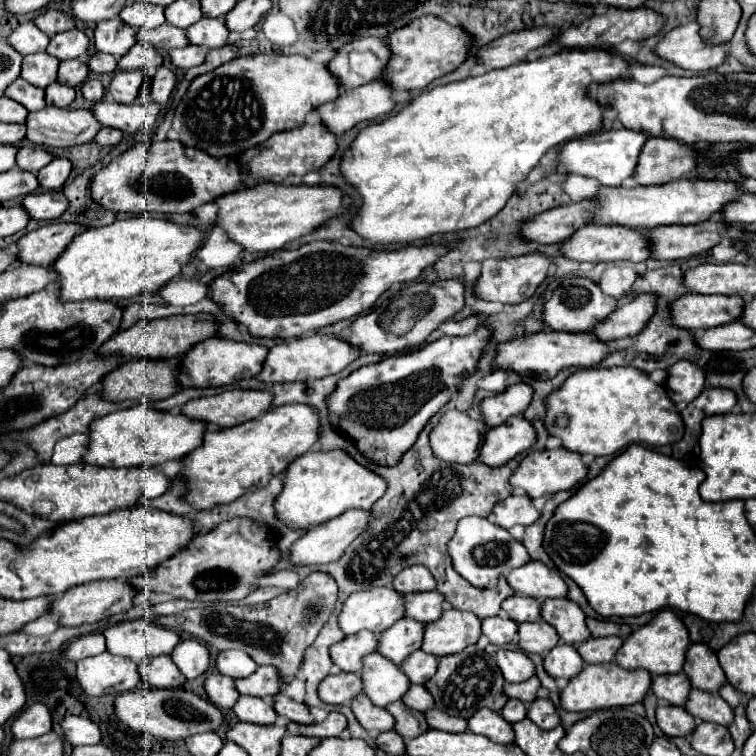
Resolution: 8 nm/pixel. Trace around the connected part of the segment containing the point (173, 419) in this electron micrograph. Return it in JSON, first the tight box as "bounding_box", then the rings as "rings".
{"bounding_box":[82,406,206,468],"rings":[[[134,406],[128,410],[120,410],[108,414],[100,420],[94,420],[88,428],[88,446],[86,454],[82,456],[82,464],[104,466],[104,468],[132,468],[132,466],[158,466],[166,460],[184,458],[188,452],[202,444],[206,424],[194,422],[184,414],[168,414],[158,412],[146,406]]]}

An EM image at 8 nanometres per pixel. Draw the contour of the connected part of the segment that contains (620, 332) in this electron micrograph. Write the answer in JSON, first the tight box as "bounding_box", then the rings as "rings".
{"bounding_box":[592,294,654,342],"rings":[[[640,294],[634,300],[620,304],[608,318],[604,318],[600,324],[594,326],[592,334],[600,342],[636,336],[636,332],[644,328],[644,324],[650,320],[652,314],[654,314],[654,296]]]}

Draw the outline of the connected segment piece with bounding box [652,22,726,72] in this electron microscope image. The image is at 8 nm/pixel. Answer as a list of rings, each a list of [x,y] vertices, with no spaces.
[[[696,22],[678,26],[674,30],[670,30],[656,46],[654,46],[654,54],[678,68],[684,70],[692,70],[692,72],[704,72],[704,70],[712,70],[718,68],[724,60],[724,46],[708,46],[702,44],[700,34],[698,34],[700,26]]]

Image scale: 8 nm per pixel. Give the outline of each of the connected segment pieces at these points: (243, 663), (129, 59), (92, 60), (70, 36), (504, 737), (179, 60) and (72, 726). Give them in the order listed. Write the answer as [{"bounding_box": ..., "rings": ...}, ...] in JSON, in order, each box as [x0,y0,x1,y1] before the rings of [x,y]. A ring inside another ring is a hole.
[{"bounding_box":[214,650,256,680],"rings":[[[228,650],[228,652],[220,652],[216,656],[214,668],[216,668],[216,672],[220,672],[224,676],[232,676],[238,680],[238,678],[250,676],[256,670],[256,662],[240,650]]]},{"bounding_box":[118,44,162,70],"rings":[[[134,44],[118,62],[122,70],[134,70],[134,68],[150,68],[150,66],[162,66],[162,56],[150,46],[144,44]]]},{"bounding_box":[86,52,116,74],"rings":[[[96,52],[94,56],[90,56],[86,60],[86,66],[90,72],[94,74],[102,74],[102,72],[114,72],[116,70],[116,60],[108,54],[102,54],[102,52]]]},{"bounding_box":[46,30,88,60],"rings":[[[68,30],[64,34],[54,34],[50,38],[50,44],[46,48],[46,52],[54,58],[62,60],[72,60],[72,58],[86,58],[86,50],[88,50],[88,38],[84,32],[80,30]]]},{"bounding_box":[468,708,512,744],"rings":[[[486,708],[468,718],[468,732],[482,734],[496,744],[512,744],[512,726],[500,714]]]},{"bounding_box":[170,46,206,70],"rings":[[[186,46],[186,48],[170,52],[170,62],[174,62],[174,66],[182,68],[182,70],[200,66],[204,62],[204,58],[206,58],[206,52],[200,46]]]},{"bounding_box":[60,716,100,746],"rings":[[[64,716],[60,722],[62,736],[66,742],[72,746],[82,746],[82,744],[96,744],[100,742],[100,730],[98,726],[82,716]]]}]

